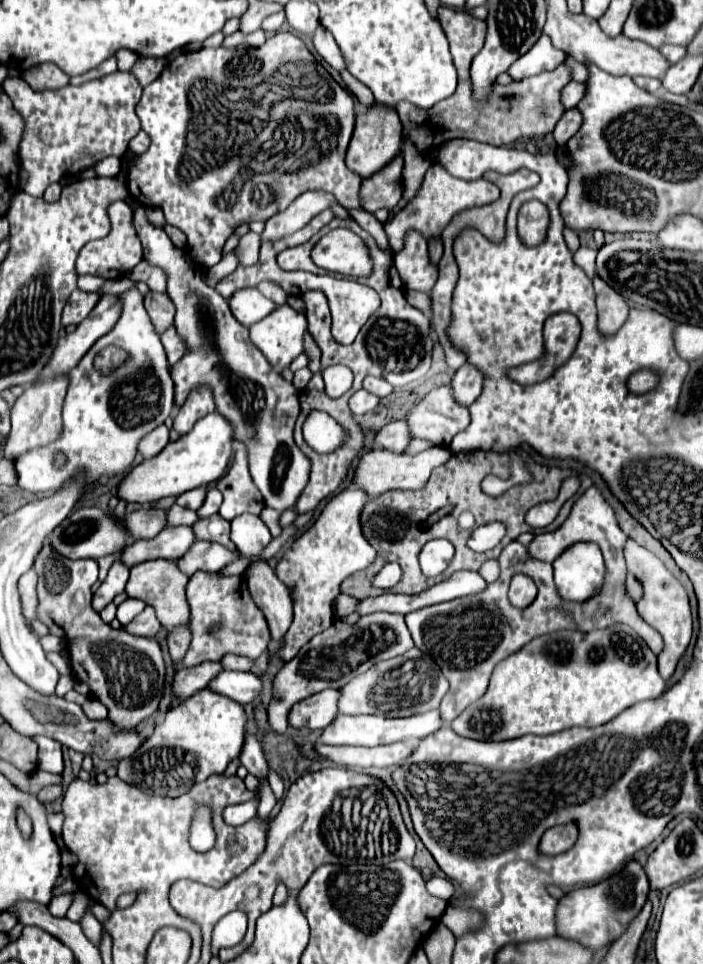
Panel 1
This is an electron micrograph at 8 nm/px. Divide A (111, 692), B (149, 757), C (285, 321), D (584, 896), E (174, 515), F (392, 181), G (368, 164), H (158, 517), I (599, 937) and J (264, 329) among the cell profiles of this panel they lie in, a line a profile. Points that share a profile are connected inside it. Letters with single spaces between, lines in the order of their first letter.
A
B
C J
D I
E
F
G
H

